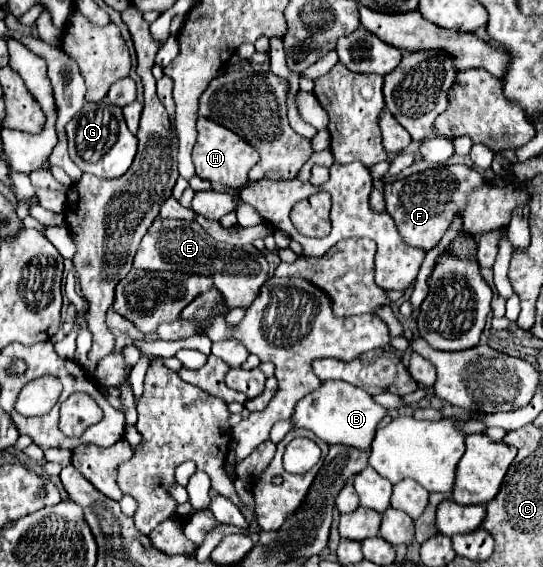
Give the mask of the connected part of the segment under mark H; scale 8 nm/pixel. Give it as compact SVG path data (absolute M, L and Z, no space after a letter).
M201 117L197 121L197 131L199 131L199 139L197 139L195 147L193 147L195 173L201 179L207 179L211 183L221 183L221 185L229 185L229 187L243 185L247 181L249 169L259 159L257 149L253 149L253 145L243 141L237 133L231 133L229 129L223 129L223 125L217 125L211 119Z

